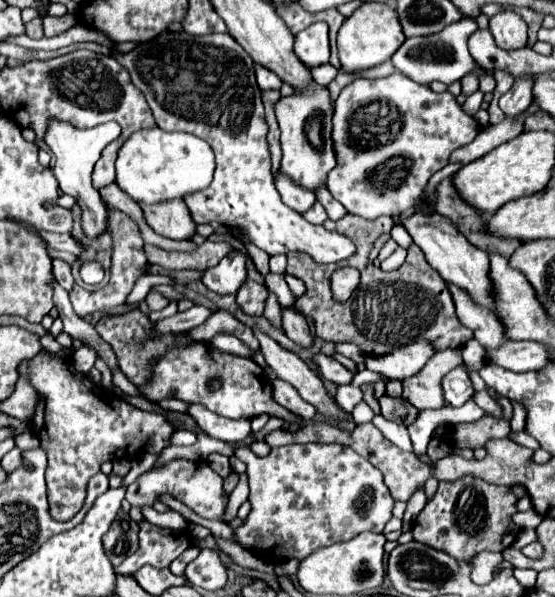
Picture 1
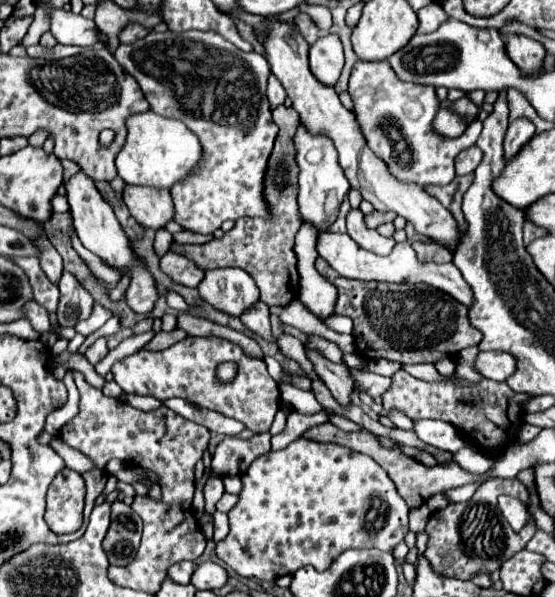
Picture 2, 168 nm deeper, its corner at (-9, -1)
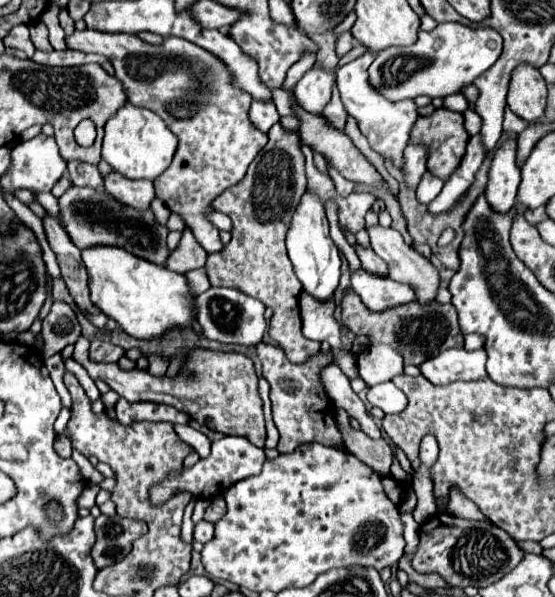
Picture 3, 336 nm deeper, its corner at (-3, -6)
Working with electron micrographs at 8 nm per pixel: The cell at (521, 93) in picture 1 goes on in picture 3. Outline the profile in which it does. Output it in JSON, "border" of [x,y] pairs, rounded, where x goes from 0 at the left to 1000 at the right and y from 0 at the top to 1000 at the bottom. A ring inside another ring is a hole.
{"border":[[[914,235],[892,258],[888,278],[881,285],[881,308],[874,332],[881,338],[881,348],[899,358],[910,358],[928,345],[932,315],[939,305],[939,291],[928,275],[928,251],[932,238]]]}

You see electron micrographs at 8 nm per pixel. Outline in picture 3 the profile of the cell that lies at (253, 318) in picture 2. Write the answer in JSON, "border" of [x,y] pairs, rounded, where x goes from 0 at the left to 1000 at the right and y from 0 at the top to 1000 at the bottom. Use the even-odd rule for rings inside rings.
{"border":[[[467,576],[463,580],[467,603],[474,610],[474,633],[488,647],[488,683],[492,683],[492,707],[506,727],[506,737],[499,744],[503,760],[528,757],[542,744],[575,740],[582,747],[614,747],[618,734],[604,707],[604,673],[589,663],[586,647],[578,640],[578,620],[593,610],[600,610],[600,583],[589,590],[575,586],[560,600],[553,600],[542,610],[517,606],[517,596],[510,586],[488,576]]]}

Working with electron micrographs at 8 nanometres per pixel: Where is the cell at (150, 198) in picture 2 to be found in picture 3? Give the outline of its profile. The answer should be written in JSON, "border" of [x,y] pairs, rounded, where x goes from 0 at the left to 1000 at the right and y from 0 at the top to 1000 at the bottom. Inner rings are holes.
{"border":[[[200,285],[189,298],[189,318],[214,332],[214,338],[229,342],[229,345],[243,345],[247,352],[261,352],[272,335],[279,332],[279,318],[276,318],[276,305],[272,302],[232,302],[222,291]]]}

